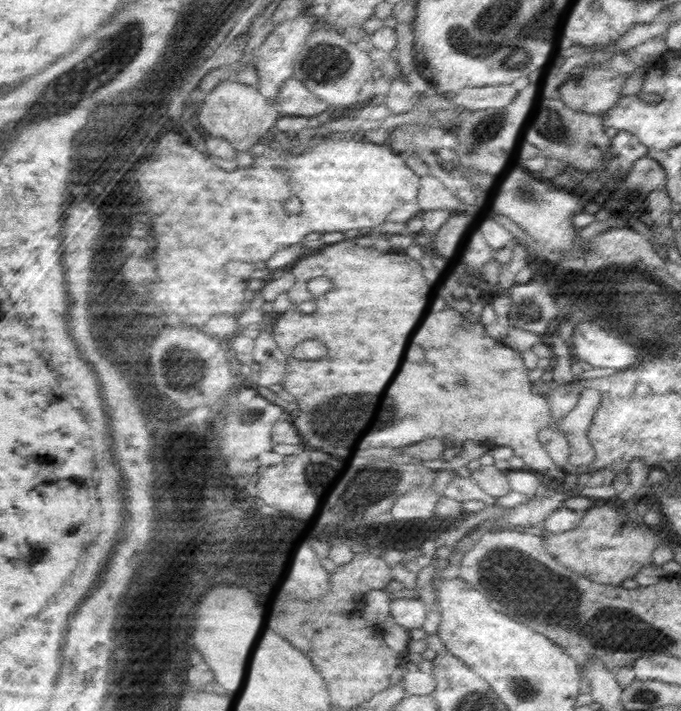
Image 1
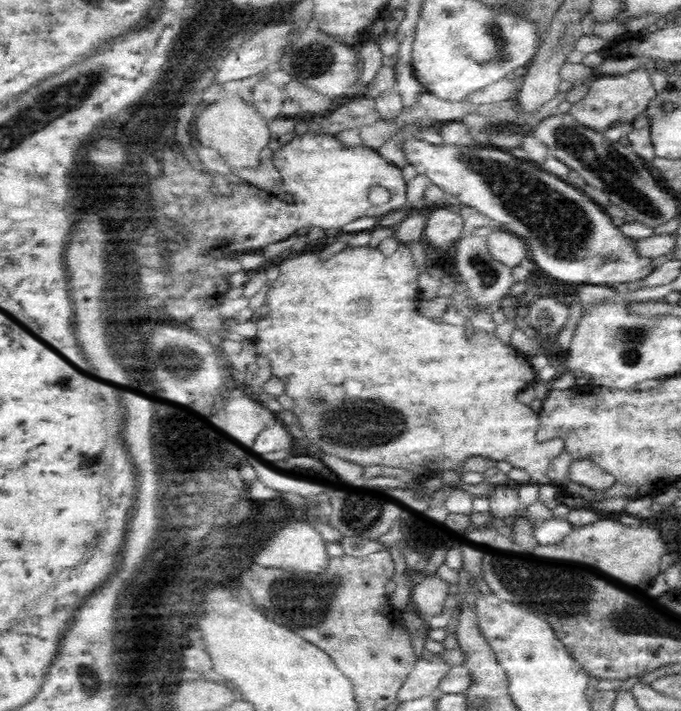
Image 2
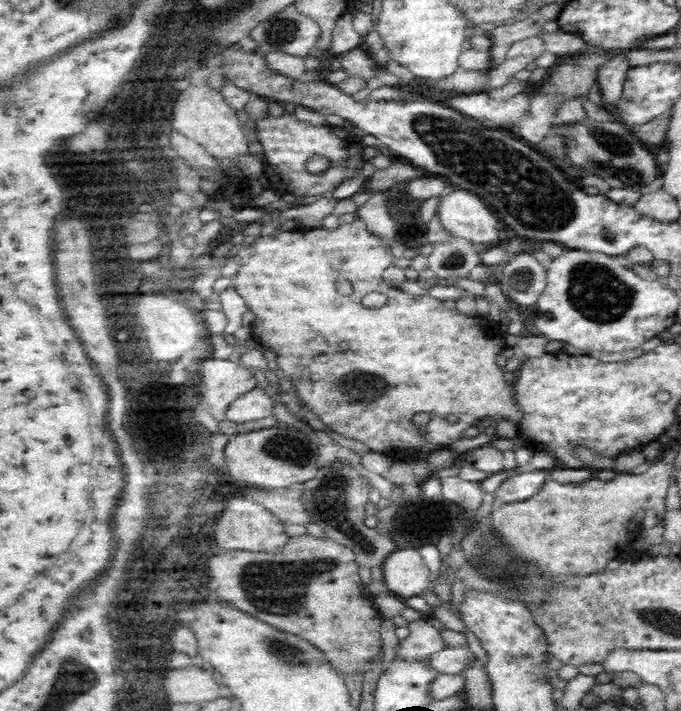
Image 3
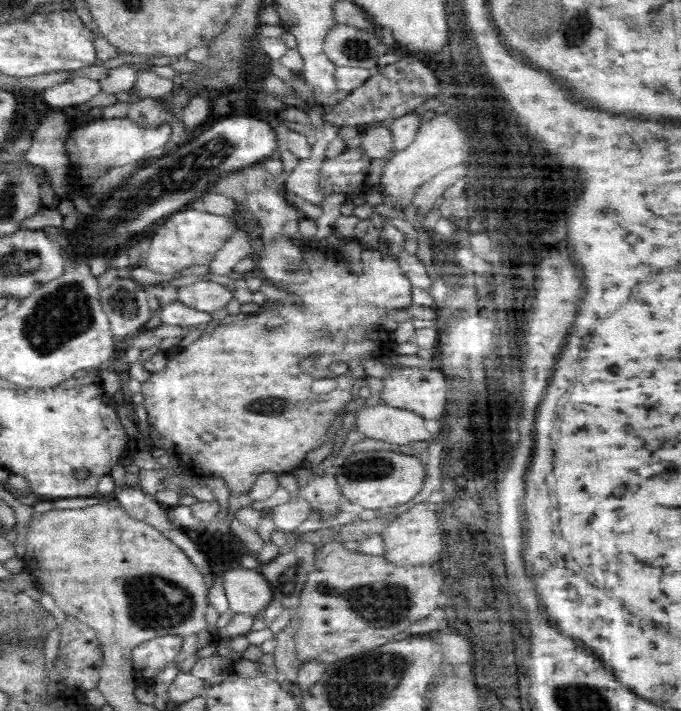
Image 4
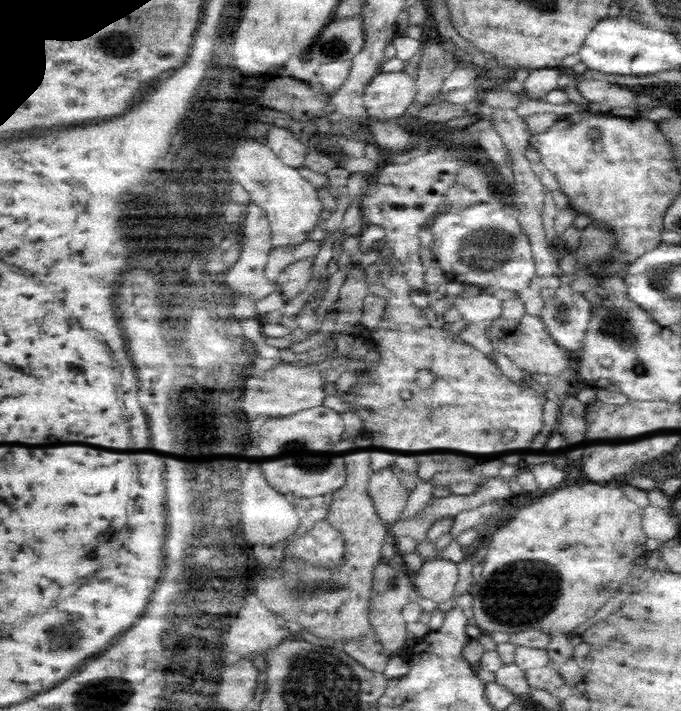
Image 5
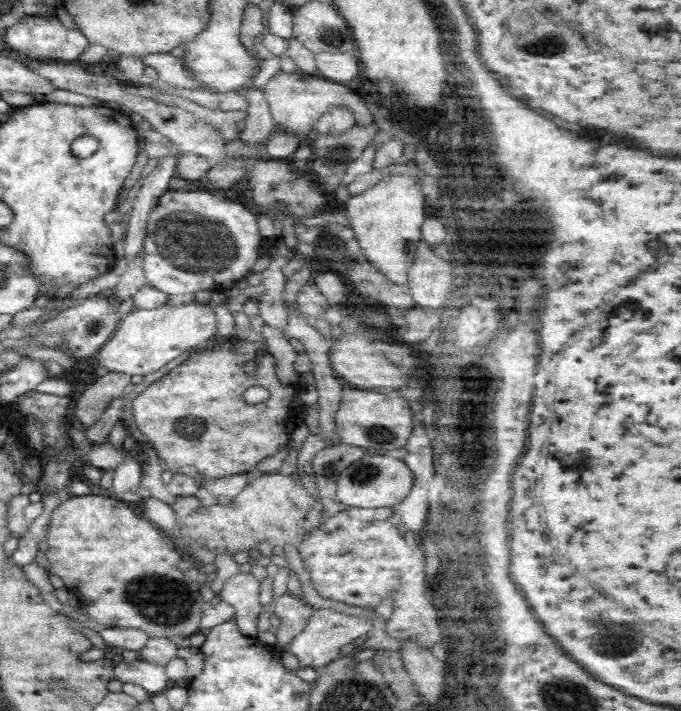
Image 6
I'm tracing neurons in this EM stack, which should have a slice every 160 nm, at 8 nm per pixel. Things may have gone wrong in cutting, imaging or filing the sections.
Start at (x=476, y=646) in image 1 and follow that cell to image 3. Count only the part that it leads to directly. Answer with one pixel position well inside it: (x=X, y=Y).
(x=518, y=649)

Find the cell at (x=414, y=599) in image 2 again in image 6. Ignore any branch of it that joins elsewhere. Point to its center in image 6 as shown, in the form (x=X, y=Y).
(x=241, y=592)

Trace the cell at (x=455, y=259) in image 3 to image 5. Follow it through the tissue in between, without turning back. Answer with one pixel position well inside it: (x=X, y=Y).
(x=484, y=307)

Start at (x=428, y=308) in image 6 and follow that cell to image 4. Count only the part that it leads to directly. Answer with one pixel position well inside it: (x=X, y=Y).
(x=423, y=199)

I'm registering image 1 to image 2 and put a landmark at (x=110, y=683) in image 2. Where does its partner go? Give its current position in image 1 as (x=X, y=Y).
(x=122, y=693)

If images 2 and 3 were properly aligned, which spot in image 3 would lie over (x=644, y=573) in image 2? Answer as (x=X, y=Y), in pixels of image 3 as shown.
(x=626, y=527)

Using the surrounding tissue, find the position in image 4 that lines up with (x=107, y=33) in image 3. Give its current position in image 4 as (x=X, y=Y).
(x=536, y=50)

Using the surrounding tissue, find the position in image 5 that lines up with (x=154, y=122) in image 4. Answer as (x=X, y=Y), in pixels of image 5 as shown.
(x=526, y=127)

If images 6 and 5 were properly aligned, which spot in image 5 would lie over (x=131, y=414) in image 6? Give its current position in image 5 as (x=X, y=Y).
(x=549, y=427)

